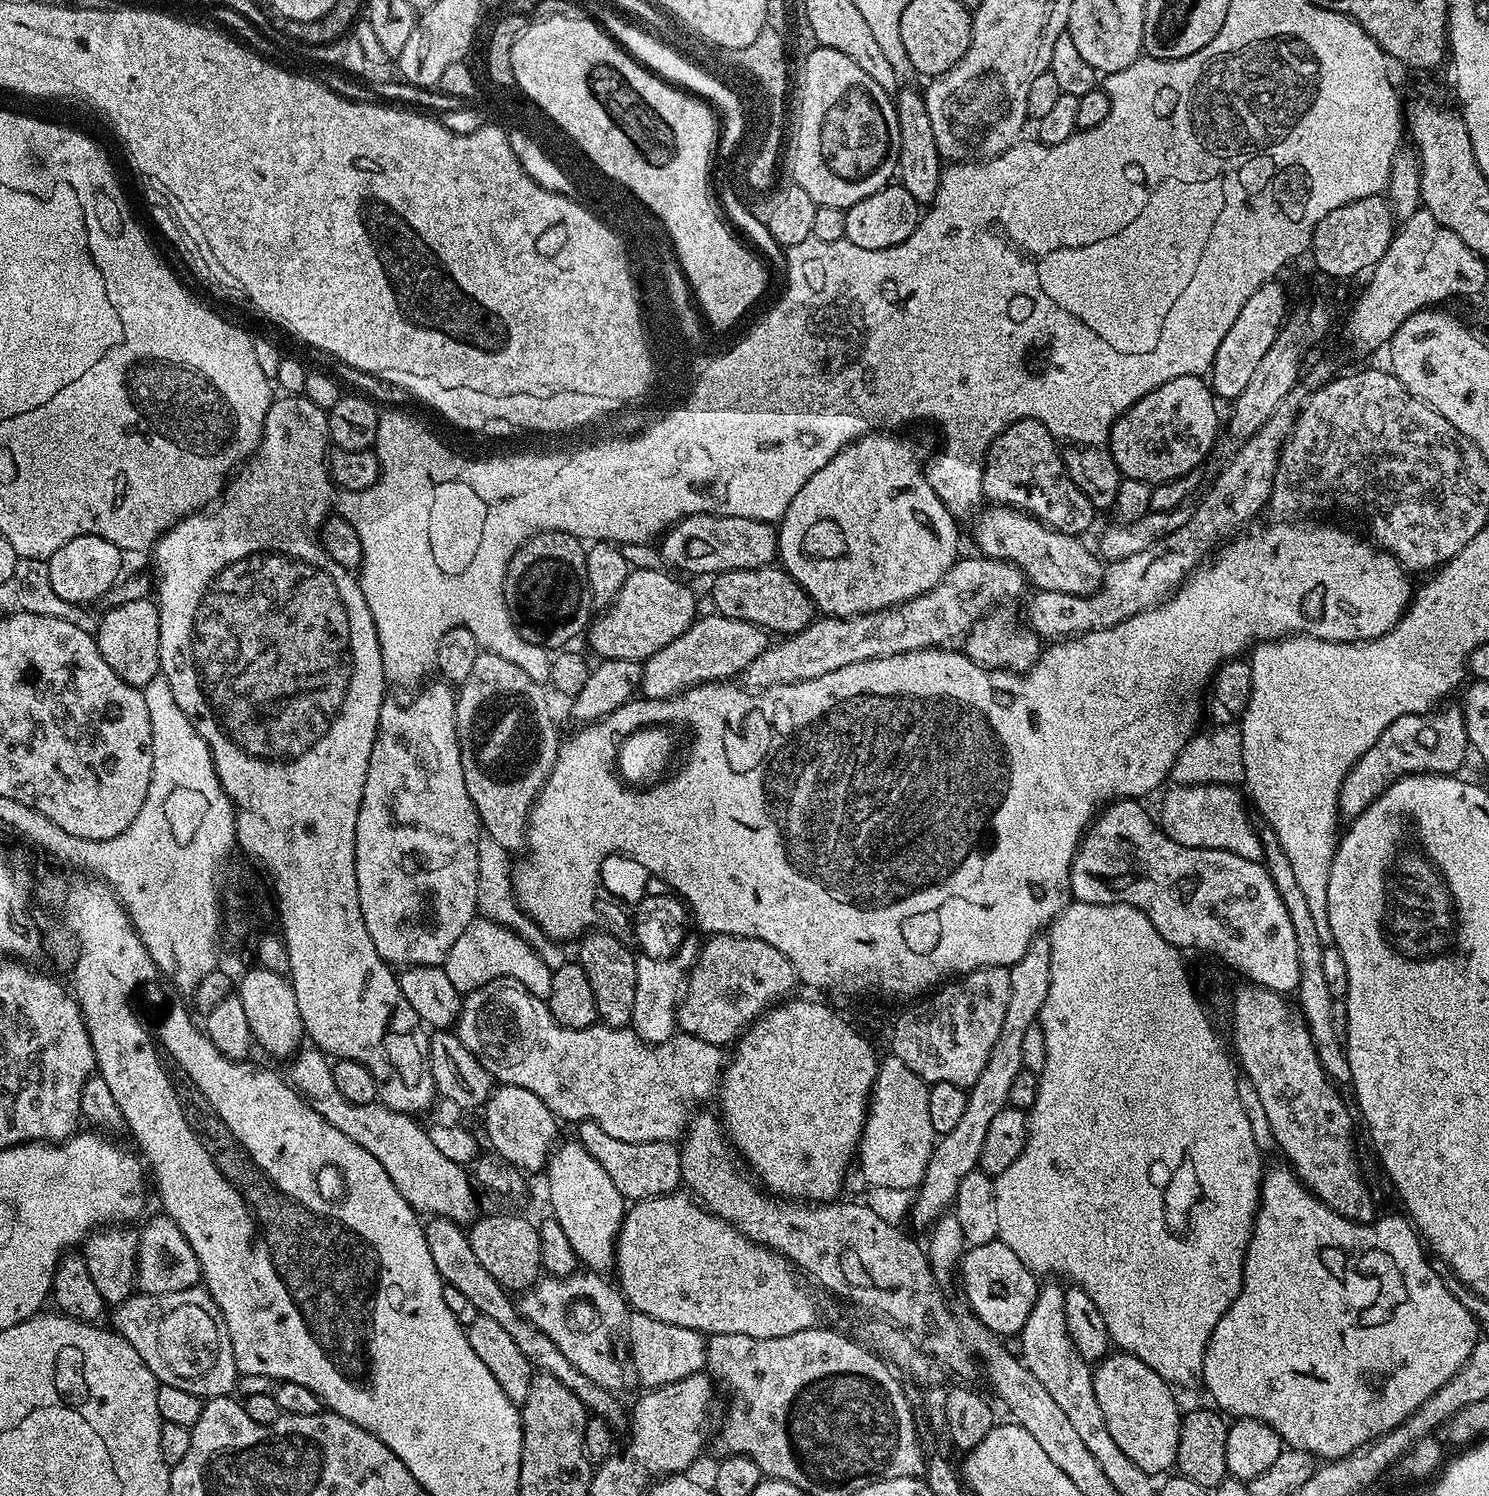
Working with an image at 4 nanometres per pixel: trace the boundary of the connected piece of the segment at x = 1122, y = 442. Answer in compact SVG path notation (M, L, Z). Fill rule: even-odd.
M1204 376L1174 378L1138 398L1138 402L1134 402L1134 406L1112 424L1108 435L1106 447L1111 452L1121 477L1141 480L1144 484L1155 486L1197 471L1201 467L1199 464L1211 454L1212 447L1216 444L1216 431L1219 428L1221 431L1222 428L1222 416L1220 420L1216 404L1218 405L1217 397Z

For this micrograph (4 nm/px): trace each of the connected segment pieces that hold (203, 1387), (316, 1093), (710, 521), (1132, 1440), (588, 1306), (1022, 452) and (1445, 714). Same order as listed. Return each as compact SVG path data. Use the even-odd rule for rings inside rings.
M197 1286L174 1294L146 1296L133 1294L110 1312L111 1327L150 1366L160 1384L187 1390L201 1398L226 1396L238 1380L230 1334L218 1302L207 1288Z
M315 1046L301 1047L300 1051L287 1061L287 1064L288 1085L315 1112L322 1114L322 1118L326 1118L326 1122L330 1122L330 1126L334 1126L334 1130L342 1130L342 1134L346 1134L346 1138L358 1142L358 1146L362 1146L362 1150L366 1150L366 1154L374 1154L374 1158L378 1158L378 1163L382 1165L382 1170L386 1170L386 1174L390 1174L390 1182L394 1182L394 1186L398 1186L398 1194L402 1194L402 1198L406 1198L408 1205L415 1208L417 1213L428 1218L441 1216L461 1226L471 1225L477 1219L476 1196L472 1193L473 1185L470 1183L469 1173L468 1176L464 1173L466 1172L465 1165L455 1164L446 1158L431 1141L429 1129L416 1121L419 1119L413 1118L407 1112L396 1112L379 1102L374 1104L346 1102L346 1098L342 1098L338 1086L334 1086L334 1074L329 1057Z
M687 516L685 520L679 520L664 533L659 541L658 549L665 565L673 564L684 572L697 572L700 576L711 577L713 574L730 570L769 567L778 556L778 532L767 520L734 518L733 516Z
M1119 1350L1095 1365L1092 1382L1094 1398L1098 1398L1102 1418L1106 1418L1106 1430L1110 1430L1122 1454L1126 1454L1126 1458L1130 1458L1138 1470L1153 1478L1159 1477L1159 1472L1167 1473L1176 1463L1182 1419L1182 1408L1176 1405L1177 1393L1173 1385L1154 1374L1146 1362Z
M577 1270L573 1276L545 1275L519 1293L518 1307L520 1315L525 1320L529 1320L535 1328L542 1330L546 1334L546 1338L550 1338L550 1342L554 1342L554 1346L558 1346L558 1350L562 1350L562 1354L566 1354L567 1360L575 1368L582 1370L582 1374L586 1374L586 1378L590 1378L590 1382L598 1382L598 1386L603 1388L620 1390L624 1384L626 1364L625 1361L624 1364L620 1361L619 1354L612 1349L612 1339L615 1338L619 1328L621 1331L625 1327L626 1301L615 1287L612 1289L604 1280L607 1279L601 1273L587 1270Z
M1014 422L988 445L988 455L980 474L980 490L983 499L992 504L1007 504L1009 508L1029 512L1036 520L1059 532L1084 534L1098 512L1086 494L1070 482L1061 449L1056 447L1056 437L1042 426L1042 422Z
M1459 703L1447 704L1431 714L1403 716L1382 730L1382 738L1378 738L1378 742L1374 742L1374 746L1362 754L1362 758L1354 764L1342 782L1341 817L1361 816L1391 784L1403 776L1455 776L1461 771L1459 768L1463 766L1468 752L1470 756L1464 709Z

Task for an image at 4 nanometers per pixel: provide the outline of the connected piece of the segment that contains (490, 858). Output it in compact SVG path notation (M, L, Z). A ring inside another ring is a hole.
M483 831L478 840L478 883L476 903L477 913L485 920L504 925L523 937L540 954L547 968L556 971L568 962L568 956L559 941L551 940L532 919L530 919L516 901L512 888L512 858L509 849L499 845L488 832Z

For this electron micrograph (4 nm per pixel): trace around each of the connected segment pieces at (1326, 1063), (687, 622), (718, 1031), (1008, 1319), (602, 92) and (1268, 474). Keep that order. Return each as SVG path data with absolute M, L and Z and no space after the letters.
M1271 830L1260 832L1260 841L1264 844L1263 865L1268 869L1269 876L1274 882L1274 887L1281 895L1282 903L1286 906L1286 911L1290 914L1291 925L1294 926L1295 941L1298 942L1298 959L1301 966L1301 978L1298 979L1298 986L1294 993L1295 1003L1304 1015L1304 1021L1308 1024L1308 1029L1312 1035L1312 1041L1316 1047L1318 1058L1326 1070L1326 1074L1332 1081L1340 1086L1351 1085L1352 1075L1350 1074L1350 1062L1345 1045L1334 1034L1334 1006L1333 997L1326 987L1324 972L1322 971L1322 954L1324 947L1318 938L1316 923L1310 915L1310 909L1306 898L1302 895L1300 884L1294 875L1294 869L1290 867L1290 858L1282 850L1278 842L1276 833Z
M659 568L629 571L619 594L601 611L604 612L601 616L599 613L589 623L586 641L600 660L649 660L662 646L674 642L678 634L686 634L688 627L698 619L695 594L682 581L665 572Z
M712 934L703 941L700 955L686 977L676 1023L685 1036L728 1046L739 1040L769 1008L783 1001L797 984L794 966L774 946L745 936Z
M999 1238L985 1245L971 1245L960 1259L959 1275L964 1275L964 1292L968 1295L971 1311L991 1332L1001 1338L1015 1337L1026 1326L1030 1310L1034 1310L1034 1298L1038 1287L1037 1273L1029 1270Z
M557 14L529 23L528 36L513 46L515 74L530 98L535 98L546 109L547 119L556 123L592 159L593 166L617 180L619 187L628 188L661 221L703 319L716 328L728 328L747 314L756 299L765 295L764 272L724 232L724 224L716 220L716 211L708 202L708 160L717 151L712 145L709 120L686 94L670 90L667 81L652 80L636 64L628 64L616 48L610 48L599 34L594 34L591 26L583 24L583 18L580 14Z
M1293 388L1291 394L1278 406L1278 410L1274 410L1274 414L1270 414L1267 422L1260 427L1258 434L1239 445L1240 450L1236 457L1225 466L1224 472L1217 474L1216 481L1200 505L1195 505L1186 526L1154 542L1154 546L1146 546L1142 554L1130 554L1130 558L1111 561L1105 567L1102 586L1094 594L1075 596L1058 590L1033 591L1032 601L1028 604L1028 620L1026 616L1027 627L1045 641L1066 640L1094 630L1112 628L1118 622L1168 599L1201 567L1203 560L1200 559L1208 551L1211 553L1219 549L1252 522L1247 520L1252 520L1260 511L1265 511L1268 495L1272 492L1274 474L1278 470L1280 452L1292 433L1296 414L1306 396L1302 388Z

